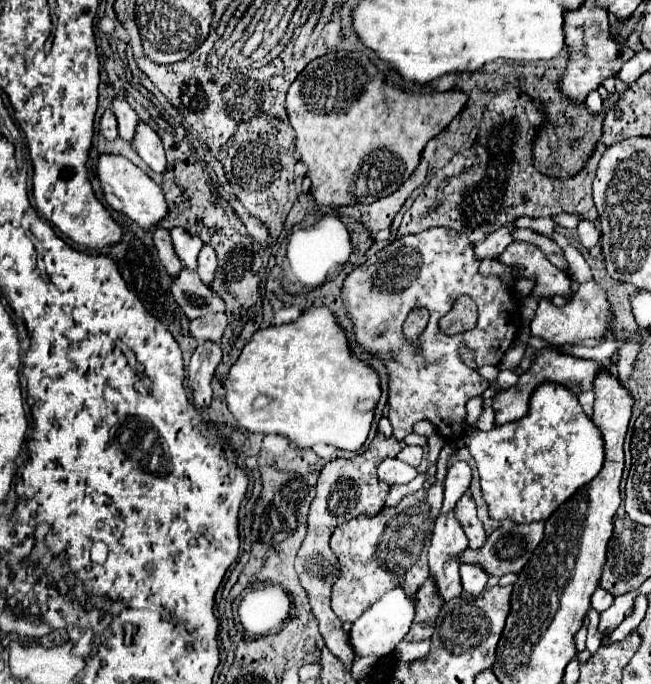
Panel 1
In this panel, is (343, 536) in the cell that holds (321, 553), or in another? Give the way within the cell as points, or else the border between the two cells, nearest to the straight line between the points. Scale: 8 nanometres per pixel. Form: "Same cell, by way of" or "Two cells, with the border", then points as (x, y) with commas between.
Two cells, with the border (343, 623), (331, 608), (332, 587), (340, 576), (338, 558), (330, 547), (332, 535), (338, 525), (347, 523), (360, 515), (374, 518), (385, 506)

